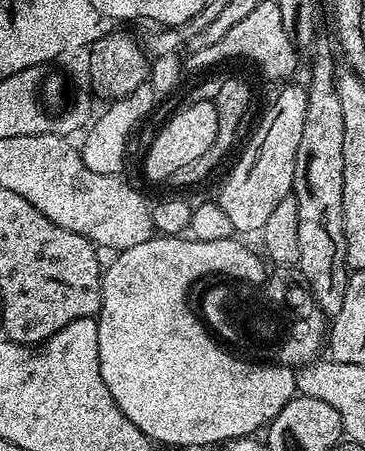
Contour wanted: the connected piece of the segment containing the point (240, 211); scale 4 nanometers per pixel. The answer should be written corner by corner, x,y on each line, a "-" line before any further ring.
291,84
282,85
273,103
266,108
257,131
250,136
245,151
238,156
233,171
226,176
221,195
216,195
215,201
230,218
234,231
256,235
263,224
267,224
279,200
292,195
295,152
299,152
299,139
303,136
306,87
287,85

